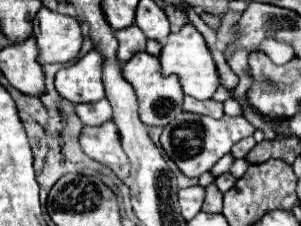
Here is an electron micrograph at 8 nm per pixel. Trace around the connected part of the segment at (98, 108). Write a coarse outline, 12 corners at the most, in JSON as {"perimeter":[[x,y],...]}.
{"perimeter":[[108,99],[76,105],[84,125],[102,125],[112,119]]}

